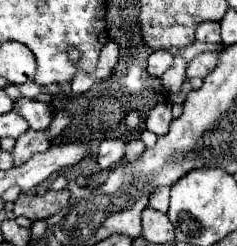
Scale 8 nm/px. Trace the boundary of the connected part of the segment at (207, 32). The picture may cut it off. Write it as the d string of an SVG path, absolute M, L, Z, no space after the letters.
M202 22L196 30L196 40L220 44L220 22Z

